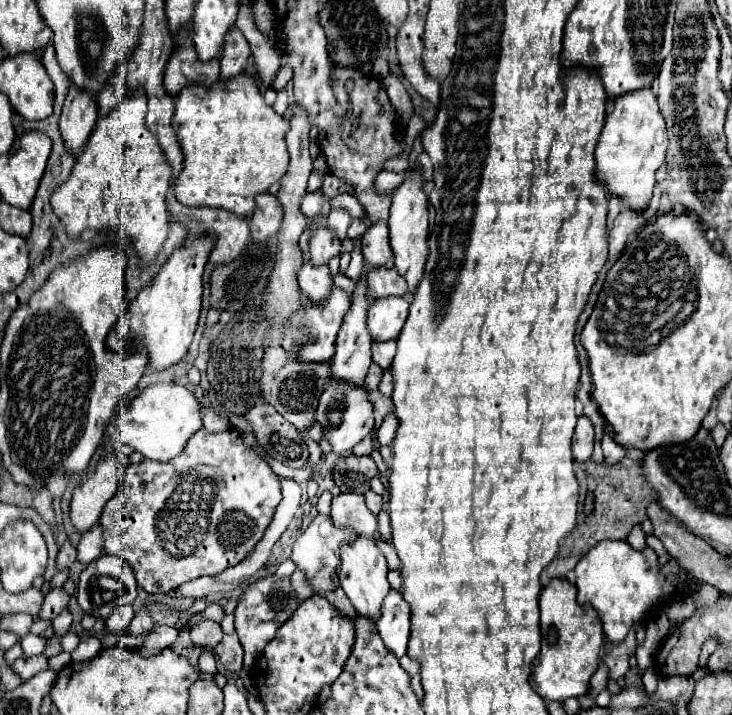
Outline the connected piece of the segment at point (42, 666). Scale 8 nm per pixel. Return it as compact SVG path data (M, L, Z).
M45 655L19 657L11 667L13 667L13 671L15 671L23 681L27 681L27 679L31 679L33 675L45 671L45 669L47 669L47 661L49 661L49 659L47 659Z

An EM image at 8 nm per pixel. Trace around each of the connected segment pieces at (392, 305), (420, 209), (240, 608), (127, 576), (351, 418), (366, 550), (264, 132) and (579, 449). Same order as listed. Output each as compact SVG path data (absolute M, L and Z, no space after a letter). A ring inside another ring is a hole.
M383 297L375 299L367 313L367 327L375 341L395 339L409 313L409 301L405 297Z
M419 165L413 171L409 171L409 177L405 179L405 183L393 193L391 217L389 217L389 237L391 237L395 267L401 273L401 277L405 277L405 281L407 281L409 297L415 293L415 289L417 289L421 277L423 277L425 261L427 261L427 255L429 255L429 245L427 245L429 211L427 211L427 195L423 191L421 175L423 175L423 171L421 171Z
M267 575L251 583L239 597L235 607L235 631L239 635L239 643L245 651L247 665L253 665L251 661L257 661L261 657L265 645L275 637L275 631L295 613L299 607L297 593L291 587L291 577L277 579L275 575ZM277 627L277 629L275 629Z
M105 553L99 559L91 561L85 567L85 571L81 573L81 579L79 579L79 585L77 585L79 607L85 613L101 617L101 619L107 619L109 613L113 613L113 609L117 605L133 603L135 597L137 597L137 581L133 577L133 567L123 557L117 557L117 555L111 555L111 553Z
M333 375L319 397L315 417L323 425L323 433L337 455L351 451L353 445L357 445L365 435L369 435L375 425L373 403L369 399L369 391L363 385L345 385L345 381L333 381Z
M357 533L355 539L349 539L349 541L345 541L345 545L341 545L339 583L345 591L345 595L349 597L351 605L355 607L355 611L371 621L379 619L381 603L391 589L389 581L387 581L387 573L389 573L387 561L385 561L385 555L381 553L381 549L377 547L377 541L379 541L379 533L375 533L375 535Z
M247 71L233 81L215 81L209 89L189 83L175 101L173 129L185 155L175 197L187 207L221 207L241 217L255 209L255 195L277 183L289 165L285 133L289 125L269 107Z
M583 415L583 417L579 417L577 427L575 427L573 455L577 461L587 461L587 459L591 459L591 453L593 453L593 425Z

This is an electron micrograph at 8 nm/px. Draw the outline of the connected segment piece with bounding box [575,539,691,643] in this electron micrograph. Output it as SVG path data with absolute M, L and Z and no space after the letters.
M605 539L599 541L589 553L581 557L575 567L575 585L577 585L577 601L591 603L603 623L605 637L611 643L621 643L629 629L635 623L643 621L647 611L655 611L663 605L663 601L671 601L677 593L677 583L689 583L691 577L679 567L675 559L671 559L659 571L659 559L653 549L635 551L627 541Z

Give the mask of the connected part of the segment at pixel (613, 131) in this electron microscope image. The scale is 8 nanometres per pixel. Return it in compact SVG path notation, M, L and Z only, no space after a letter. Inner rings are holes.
M641 89L615 99L595 149L595 179L607 189L607 195L617 197L635 213L645 211L653 195L655 173L665 165L665 155L667 129L653 91Z

